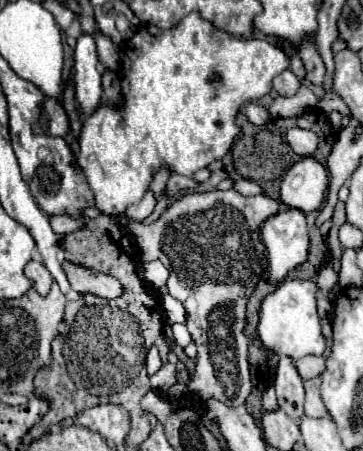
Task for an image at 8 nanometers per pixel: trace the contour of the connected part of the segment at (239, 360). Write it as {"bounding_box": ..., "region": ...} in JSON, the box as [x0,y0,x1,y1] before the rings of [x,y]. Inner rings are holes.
{"bounding_box":[128,188,278,406],"region":[[[234,188],[222,192],[212,190],[204,194],[188,194],[176,202],[172,202],[166,212],[152,224],[136,222],[128,218],[128,236],[132,244],[138,246],[138,254],[144,262],[160,260],[168,270],[168,292],[180,300],[186,308],[188,330],[192,334],[194,344],[198,346],[196,356],[196,372],[190,380],[190,390],[198,394],[202,400],[216,398],[226,406],[242,406],[252,390],[250,382],[250,364],[248,364],[248,338],[244,334],[246,326],[246,304],[252,296],[260,274],[266,270],[266,254],[264,244],[260,240],[260,226],[264,220],[278,212],[278,202],[268,196],[252,196],[246,198],[238,194]]]}

